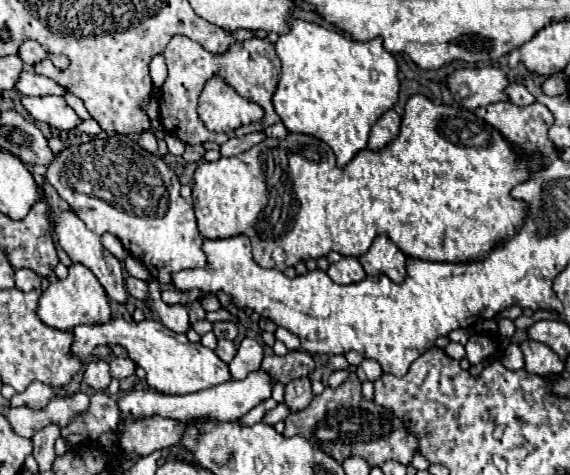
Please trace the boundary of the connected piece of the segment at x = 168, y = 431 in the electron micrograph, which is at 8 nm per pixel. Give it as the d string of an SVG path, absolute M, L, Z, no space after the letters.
M136 419L136 423L122 423L122 451L146 457L156 449L178 445L184 431L186 425L174 419Z

